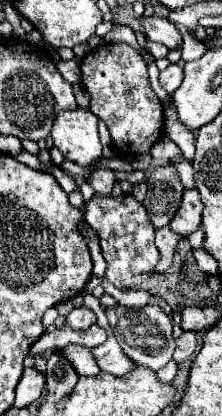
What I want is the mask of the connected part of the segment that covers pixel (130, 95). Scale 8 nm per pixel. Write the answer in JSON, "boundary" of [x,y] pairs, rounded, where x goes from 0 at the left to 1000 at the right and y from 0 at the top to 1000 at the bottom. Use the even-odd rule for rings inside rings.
{"boundary":[[[563,101],[455,106],[365,144],[365,178],[410,231],[401,264],[473,288],[518,365],[536,375],[662,370],[734,322],[734,250],[680,216],[662,154],[626,120]]]}

